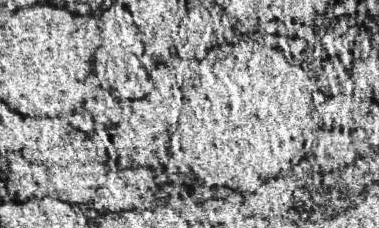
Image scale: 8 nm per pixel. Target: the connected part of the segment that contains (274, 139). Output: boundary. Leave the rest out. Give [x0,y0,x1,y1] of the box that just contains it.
[171,41,325,195]

